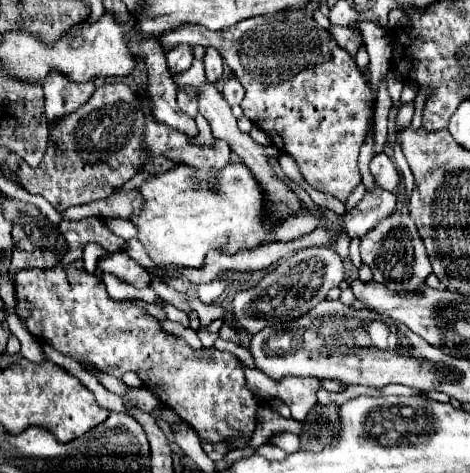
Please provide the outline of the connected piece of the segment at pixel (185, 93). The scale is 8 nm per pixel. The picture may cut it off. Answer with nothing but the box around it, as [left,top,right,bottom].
[178,87,198,117]

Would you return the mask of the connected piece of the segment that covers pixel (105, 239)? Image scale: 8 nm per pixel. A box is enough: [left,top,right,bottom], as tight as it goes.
[60,217,124,263]

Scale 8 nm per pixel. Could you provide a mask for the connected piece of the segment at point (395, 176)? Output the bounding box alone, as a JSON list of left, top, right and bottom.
[370,153,402,193]

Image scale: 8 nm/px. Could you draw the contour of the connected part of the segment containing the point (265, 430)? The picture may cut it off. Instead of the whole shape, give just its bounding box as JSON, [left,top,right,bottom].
[248,407,302,449]

